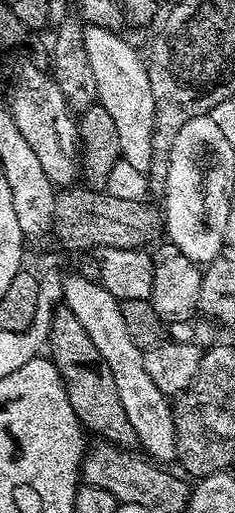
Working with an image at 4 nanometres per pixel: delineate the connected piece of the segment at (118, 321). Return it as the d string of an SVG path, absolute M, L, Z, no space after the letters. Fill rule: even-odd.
M82 273L66 274L62 281L62 300L64 306L79 317L79 325L87 329L87 337L99 349L99 357L107 361L111 369L111 377L115 377L115 389L119 389L119 399L123 401L123 411L127 413L127 421L131 421L131 429L135 433L140 450L150 460L161 465L178 458L177 434L173 420L173 408L167 396L151 381L150 374L144 368L144 350L135 341L131 341L131 333L127 333L127 325L123 321L121 304L102 283L87 280Z

